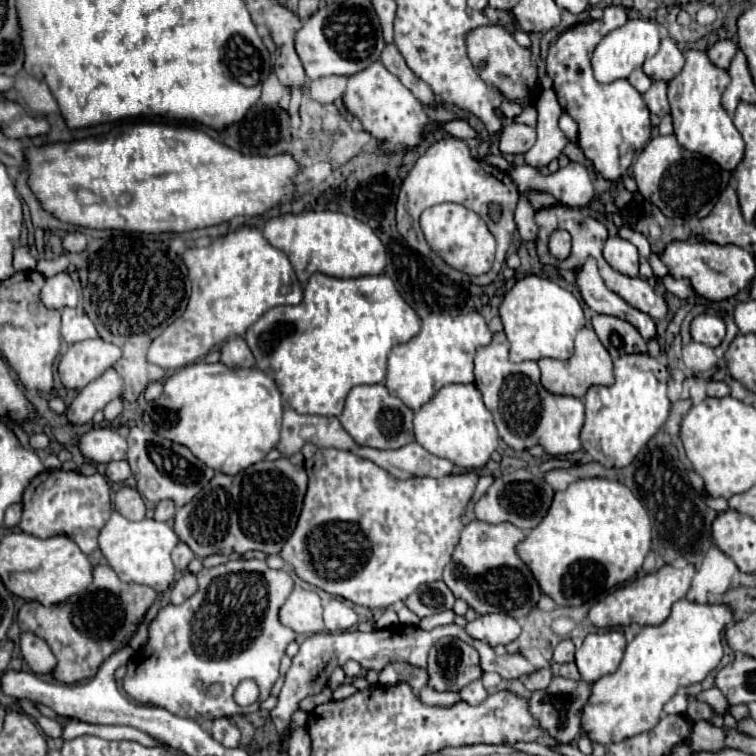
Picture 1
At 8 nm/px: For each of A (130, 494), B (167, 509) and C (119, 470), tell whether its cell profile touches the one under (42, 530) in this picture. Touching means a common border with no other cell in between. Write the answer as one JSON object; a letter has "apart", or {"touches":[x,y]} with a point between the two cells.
{"A":{"touches":[112,500]},"B":"apart","C":{"touches":[108,480]}}

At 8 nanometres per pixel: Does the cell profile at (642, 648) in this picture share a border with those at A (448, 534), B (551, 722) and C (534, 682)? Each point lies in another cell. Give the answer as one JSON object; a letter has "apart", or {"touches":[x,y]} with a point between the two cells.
{"A":"apart","B":{"touches":[583,707]},"C":"apart"}

